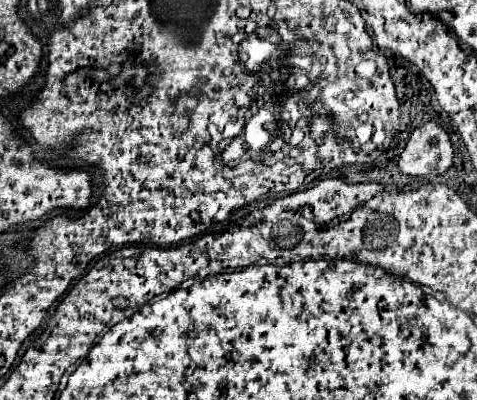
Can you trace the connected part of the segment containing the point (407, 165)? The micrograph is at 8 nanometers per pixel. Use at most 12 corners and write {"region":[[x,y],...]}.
{"region":[[435,121],[417,127],[399,157],[401,173],[443,175],[449,133]]}

